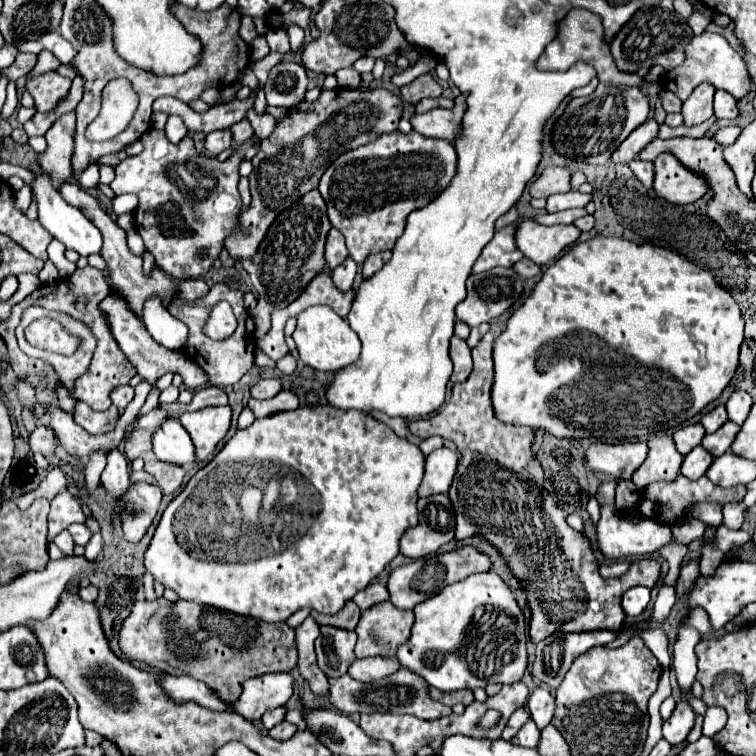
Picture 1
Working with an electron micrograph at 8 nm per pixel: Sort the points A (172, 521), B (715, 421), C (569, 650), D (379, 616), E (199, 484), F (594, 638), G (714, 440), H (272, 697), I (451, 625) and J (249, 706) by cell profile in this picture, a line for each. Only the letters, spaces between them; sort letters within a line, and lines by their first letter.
A E
B
C F
D
G
H J
I

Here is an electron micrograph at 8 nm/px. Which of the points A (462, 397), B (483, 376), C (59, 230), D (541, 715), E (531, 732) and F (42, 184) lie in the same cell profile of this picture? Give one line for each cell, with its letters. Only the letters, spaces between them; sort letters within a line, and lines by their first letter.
A B
C F
D
E

